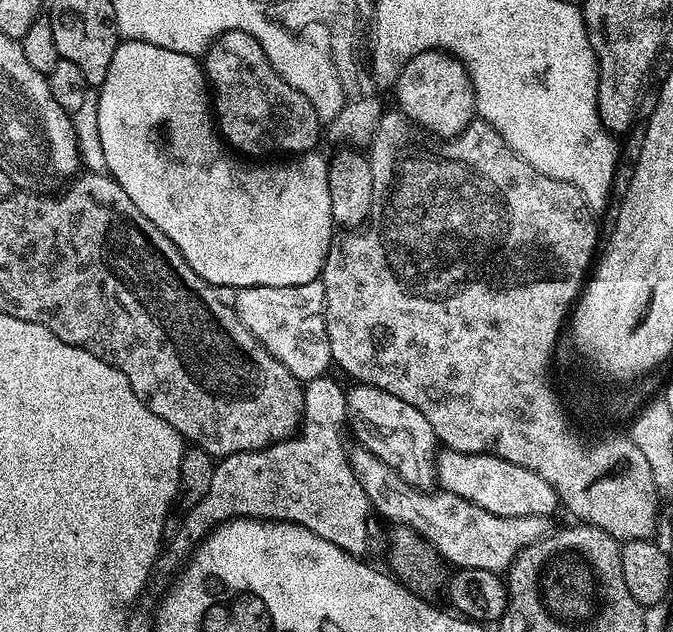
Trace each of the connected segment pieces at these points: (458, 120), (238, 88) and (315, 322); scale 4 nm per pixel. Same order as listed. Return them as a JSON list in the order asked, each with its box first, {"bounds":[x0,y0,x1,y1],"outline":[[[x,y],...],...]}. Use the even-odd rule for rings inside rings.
[{"bounds":[394,52,476,138],"outline":[[[419,52],[404,63],[394,81],[399,111],[425,132],[451,138],[471,124],[476,116],[476,95],[464,61],[448,52]]]},{"bounds":[202,32,322,158],"outline":[[[229,32],[226,43],[228,56],[220,56],[220,48],[216,48],[216,52],[209,52],[212,60],[202,60],[202,67],[208,77],[214,119],[228,147],[244,158],[295,158],[313,151],[320,136],[322,140],[322,121],[314,106],[310,106],[306,95],[298,94],[298,90],[294,90],[286,82],[286,78],[278,74],[278,70],[274,70],[270,58],[266,58],[266,50],[262,50],[262,46],[258,46],[258,42],[250,38],[250,34]]]},{"bounds":[234,279,333,382],"outline":[[[319,279],[306,282],[302,286],[254,286],[253,288],[241,288],[235,293],[234,307],[238,318],[258,338],[262,346],[290,374],[294,374],[297,380],[307,382],[325,375],[333,367],[332,355],[330,354],[330,342],[328,341],[328,331],[324,321],[324,286]]]}]

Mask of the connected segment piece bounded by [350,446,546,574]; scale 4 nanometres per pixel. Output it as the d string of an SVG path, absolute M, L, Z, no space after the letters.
M356 446L351 449L350 455L354 474L362 482L373 509L379 515L381 512L386 519L393 520L393 525L415 530L449 565L452 563L456 568L507 573L521 550L545 535L545 521L539 516L502 518L498 514L490 514L490 510L482 510L482 506L474 506L474 502L466 498L458 498L458 494L453 492L411 488L390 466L370 454L370 450Z

